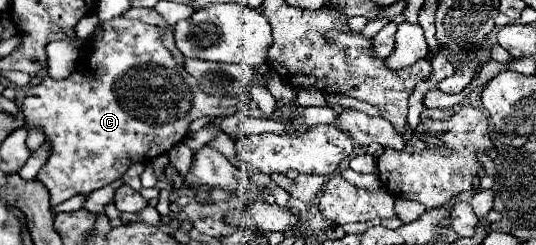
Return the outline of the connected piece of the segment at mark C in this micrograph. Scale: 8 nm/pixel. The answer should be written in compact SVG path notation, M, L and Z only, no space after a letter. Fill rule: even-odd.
M114 17L96 27L90 49L78 67L66 79L52 79L46 75L36 87L30 87L24 99L24 127L42 129L50 143L50 155L36 179L48 189L50 203L60 205L76 193L92 193L112 181L120 179L132 165L146 163L164 151L172 149L188 135L192 121L200 117L224 117L238 111L240 99L236 97L212 97L200 89L196 79L174 61L170 51L162 43L158 27L128 19Z

